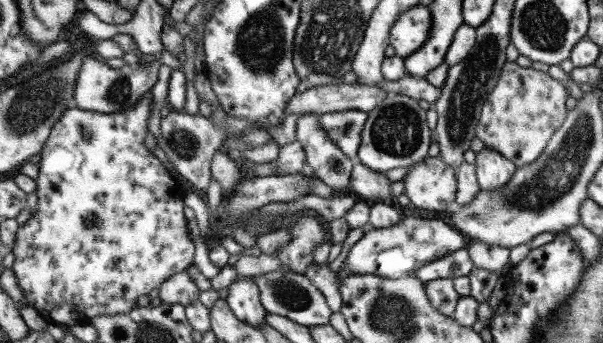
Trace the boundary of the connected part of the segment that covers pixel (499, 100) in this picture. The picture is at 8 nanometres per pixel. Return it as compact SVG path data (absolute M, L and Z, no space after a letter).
M515 63L503 64L493 90L489 92L480 108L474 128L474 136L485 147L496 150L511 161L515 168L535 160L557 130L567 114L565 99L569 91L546 72L520 68Z

